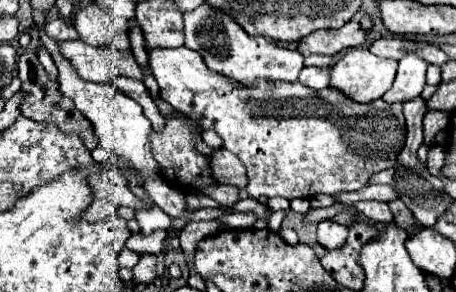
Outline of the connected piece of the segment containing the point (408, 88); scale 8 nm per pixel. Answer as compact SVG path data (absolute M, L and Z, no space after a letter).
M418 55L402 57L402 61L398 65L396 81L382 99L404 103L408 99L418 97L426 85L426 67L428 67L428 63L422 61L422 57L418 57Z

